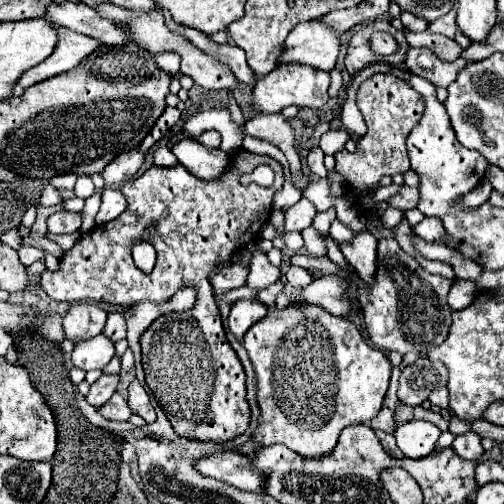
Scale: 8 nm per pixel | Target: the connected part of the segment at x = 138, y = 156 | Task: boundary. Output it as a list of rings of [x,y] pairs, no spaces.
[[[132,148],[116,156],[116,160],[112,160],[112,164],[108,164],[108,168],[104,168],[100,176],[104,178],[104,184],[114,186],[114,184],[120,184],[132,178],[142,166],[142,162],[144,162],[144,154],[138,148]]]

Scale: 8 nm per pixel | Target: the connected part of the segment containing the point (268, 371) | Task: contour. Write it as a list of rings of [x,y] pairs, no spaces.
[[[298,304],[298,306],[286,306],[282,310],[278,308],[270,308],[268,316],[264,316],[264,320],[260,320],[260,324],[252,326],[250,332],[244,336],[244,348],[250,356],[250,362],[254,366],[254,372],[256,372],[256,400],[258,400],[258,408],[260,408],[260,416],[262,416],[262,422],[258,424],[258,428],[254,430],[252,438],[256,442],[260,442],[262,446],[274,446],[274,444],[282,444],[282,446],[288,446],[292,452],[298,452],[300,456],[304,458],[320,458],[320,456],[326,456],[328,452],[334,450],[336,442],[338,442],[338,436],[340,432],[350,426],[350,424],[368,424],[382,408],[382,402],[384,402],[384,394],[388,390],[388,380],[390,380],[390,372],[392,372],[392,364],[388,362],[386,354],[368,346],[366,340],[362,338],[360,330],[346,318],[342,316],[334,316],[330,312],[326,312],[324,308],[316,306],[316,304]]]

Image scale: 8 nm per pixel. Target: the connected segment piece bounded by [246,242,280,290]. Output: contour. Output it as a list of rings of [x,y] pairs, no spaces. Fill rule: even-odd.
[[[252,242],[246,246],[246,250],[252,254],[252,260],[250,260],[250,274],[248,274],[248,286],[254,288],[254,290],[262,290],[274,282],[278,282],[280,278],[280,268],[272,266],[268,256],[264,252],[258,250],[258,244]]]

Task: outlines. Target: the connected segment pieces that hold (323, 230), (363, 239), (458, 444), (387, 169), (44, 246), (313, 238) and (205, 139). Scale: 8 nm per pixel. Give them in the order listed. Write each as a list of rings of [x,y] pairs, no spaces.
[[[329,208],[324,213],[317,213],[312,226],[322,235],[328,234],[332,222],[336,220],[336,211],[334,208]]]
[[[364,230],[360,234],[356,234],[350,242],[342,244],[340,250],[344,254],[344,258],[348,260],[348,264],[352,264],[352,268],[356,270],[356,274],[362,280],[372,280],[374,278],[374,270],[376,270],[376,238]]]
[[[476,432],[456,436],[452,442],[452,450],[464,460],[476,460],[484,452],[484,448],[480,444],[480,436],[476,436]]]
[[[388,72],[388,74],[370,76],[358,88],[356,102],[366,120],[368,132],[364,138],[356,142],[354,152],[340,150],[334,154],[334,158],[336,158],[336,170],[346,176],[346,192],[356,196],[356,200],[362,200],[368,198],[370,192],[374,192],[380,186],[378,182],[382,178],[404,174],[410,168],[406,138],[424,114],[424,100],[406,80],[392,76]]]
[[[26,236],[26,238],[22,238],[22,244],[24,244],[24,246],[32,246],[41,250],[50,251],[58,259],[61,259],[64,255],[60,247],[50,239],[36,240],[31,236]]]
[[[310,226],[310,228],[306,228],[306,230],[302,230],[302,238],[304,238],[304,242],[306,242],[306,250],[310,252],[310,254],[314,254],[314,256],[326,256],[326,246],[324,246],[324,242],[322,242],[322,236]]]
[[[206,130],[196,140],[208,148],[220,148],[220,134],[216,130]]]

